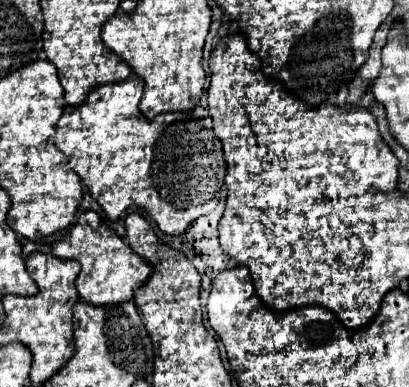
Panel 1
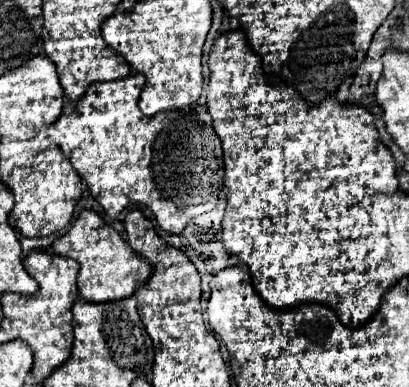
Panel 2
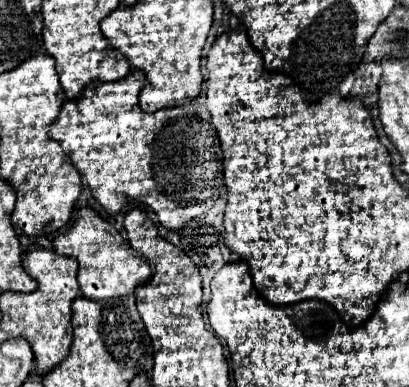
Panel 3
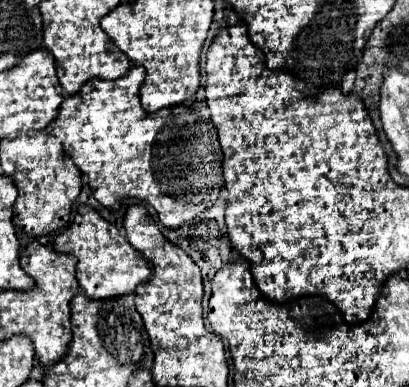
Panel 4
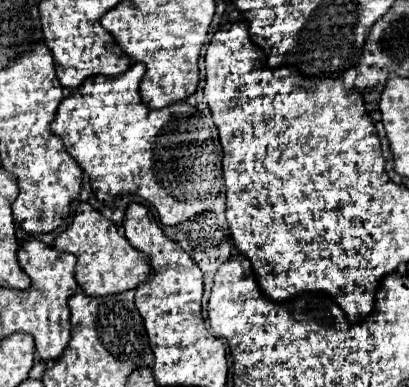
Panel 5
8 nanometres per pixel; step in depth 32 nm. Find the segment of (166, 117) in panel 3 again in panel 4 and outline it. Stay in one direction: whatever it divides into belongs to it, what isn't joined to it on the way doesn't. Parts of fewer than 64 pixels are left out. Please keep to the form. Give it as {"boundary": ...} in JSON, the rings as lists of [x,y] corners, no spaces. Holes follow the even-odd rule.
{"boundary":[[[132,66],[130,72],[118,80],[90,80],[76,96],[64,100],[58,118],[50,124],[50,128],[54,128],[52,132],[58,134],[64,152],[74,160],[80,172],[88,176],[92,194],[104,208],[116,212],[122,208],[126,198],[138,198],[158,212],[162,226],[178,228],[212,208],[218,200],[224,188],[222,150],[216,128],[210,120],[210,112],[202,102],[148,114],[144,108],[140,108],[138,90],[142,82],[144,68],[140,66]]]}

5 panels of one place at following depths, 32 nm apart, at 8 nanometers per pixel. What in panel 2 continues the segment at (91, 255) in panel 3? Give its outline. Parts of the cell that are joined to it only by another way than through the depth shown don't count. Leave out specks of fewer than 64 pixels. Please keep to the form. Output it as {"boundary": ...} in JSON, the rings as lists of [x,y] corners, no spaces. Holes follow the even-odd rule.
{"boundary":[[[82,210],[74,222],[74,226],[58,238],[54,244],[54,254],[64,256],[64,258],[74,258],[80,262],[80,272],[78,272],[78,290],[80,296],[88,302],[116,302],[130,298],[136,290],[136,286],[144,284],[152,268],[140,254],[136,254],[122,236],[110,228],[94,210]]]}

